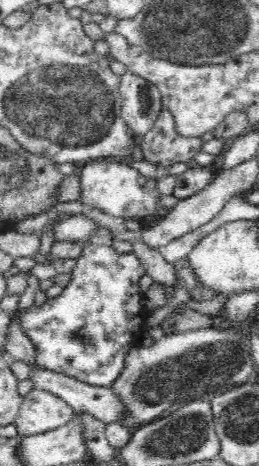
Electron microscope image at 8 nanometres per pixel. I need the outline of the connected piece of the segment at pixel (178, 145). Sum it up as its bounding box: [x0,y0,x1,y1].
[136,106,204,167]

